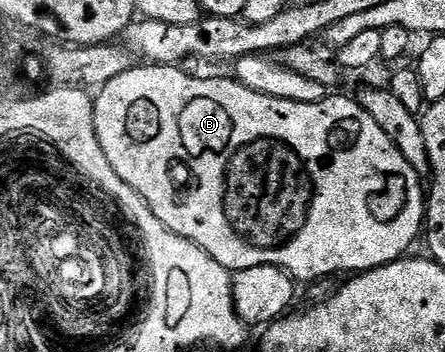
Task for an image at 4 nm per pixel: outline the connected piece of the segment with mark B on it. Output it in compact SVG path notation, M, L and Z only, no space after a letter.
M155 64L153 66L135 66L120 78L112 78L102 88L97 89L94 96L94 129L96 138L100 138L100 146L104 146L104 155L112 162L112 170L164 222L172 234L180 234L180 238L188 238L200 250L204 250L220 266L224 266L232 274L240 270L248 270L252 266L276 266L282 268L295 281L322 280L325 276L334 276L337 272L357 274L379 268L393 260L403 259L411 251L414 239L424 232L427 197L424 195L424 184L418 172L412 170L404 154L394 145L392 138L372 122L372 118L358 105L357 99L346 96L327 95L325 100L317 100L315 104L308 102L292 102L284 98L272 98L268 94L260 94L248 86L244 86L237 78L221 80L214 76L205 80L202 76L189 76L178 66Z

